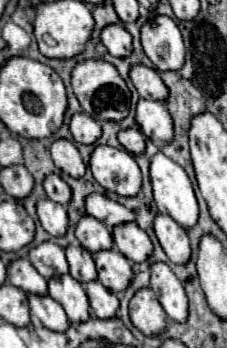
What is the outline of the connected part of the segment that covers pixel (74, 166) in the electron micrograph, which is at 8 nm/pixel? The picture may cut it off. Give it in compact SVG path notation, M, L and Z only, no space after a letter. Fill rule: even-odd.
M58 139L58 141L52 145L50 153L52 153L54 165L56 165L62 173L68 173L68 175L74 177L74 179L84 177L86 165L84 165L84 161L82 161L82 157L80 157L80 153L78 153L78 149L76 149L76 145L74 145L72 141L68 141L68 139Z

